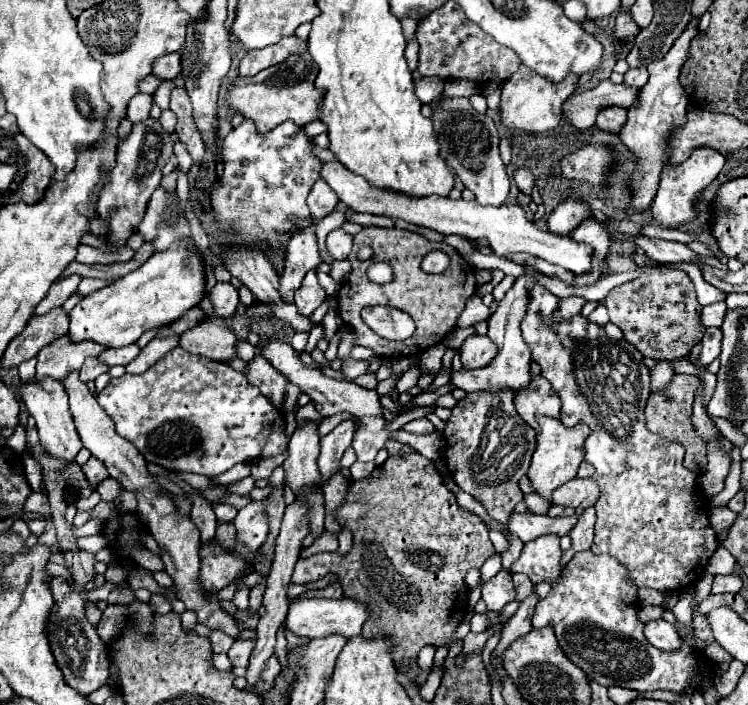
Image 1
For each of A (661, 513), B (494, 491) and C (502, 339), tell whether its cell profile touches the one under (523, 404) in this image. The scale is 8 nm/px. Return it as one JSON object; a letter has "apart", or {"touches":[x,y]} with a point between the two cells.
{"A":{"touches":[555,393]},"B":{"touches":[521,416]},"C":{"touches":[526,387]}}

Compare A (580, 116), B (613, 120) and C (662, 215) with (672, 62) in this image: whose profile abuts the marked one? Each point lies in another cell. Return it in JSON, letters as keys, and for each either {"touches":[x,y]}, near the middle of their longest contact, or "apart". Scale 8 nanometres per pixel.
{"A":{"touches":[634,99]},"B":{"touches":[625,122]},"C":{"touches":[658,185]}}

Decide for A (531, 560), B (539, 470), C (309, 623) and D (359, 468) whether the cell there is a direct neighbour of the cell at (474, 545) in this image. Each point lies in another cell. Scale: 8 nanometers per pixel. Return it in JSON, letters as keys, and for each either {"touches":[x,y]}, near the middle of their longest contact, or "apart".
{"A":"apart","B":"apart","C":{"touches":[364,606]},"D":{"touches":[365,477]}}

